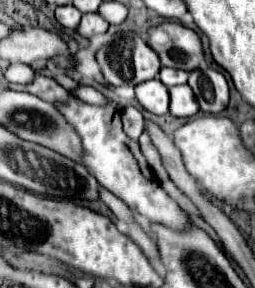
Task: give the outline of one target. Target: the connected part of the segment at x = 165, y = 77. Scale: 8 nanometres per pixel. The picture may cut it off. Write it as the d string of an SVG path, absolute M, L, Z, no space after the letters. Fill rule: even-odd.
M161 67L159 71L159 79L165 87L173 87L173 85L183 85L187 83L187 77L189 73L187 71L181 71L181 69L167 69L167 67Z

